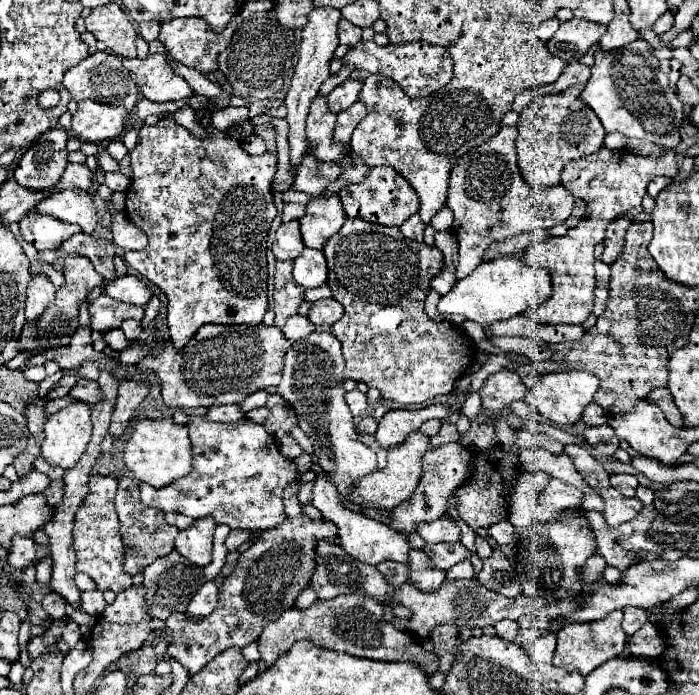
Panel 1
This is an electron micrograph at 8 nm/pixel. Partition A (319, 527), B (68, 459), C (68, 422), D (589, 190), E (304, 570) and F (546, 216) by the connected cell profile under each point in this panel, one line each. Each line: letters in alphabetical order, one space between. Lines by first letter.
A E
B C
D
F

